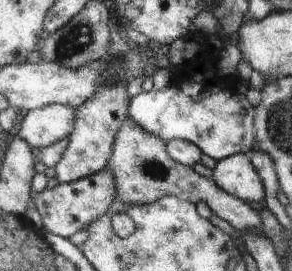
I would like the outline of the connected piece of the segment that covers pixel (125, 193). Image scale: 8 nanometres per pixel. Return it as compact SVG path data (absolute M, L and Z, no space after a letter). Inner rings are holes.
M129 117L118 133L110 169L118 179L119 198L130 205L152 205L167 195L177 195L195 203L206 201L213 212L228 221L241 234L248 231L262 232L258 208L240 198L232 197L213 177L202 177L193 166L176 161L168 151L168 142L160 135L154 135L144 129L134 117Z

